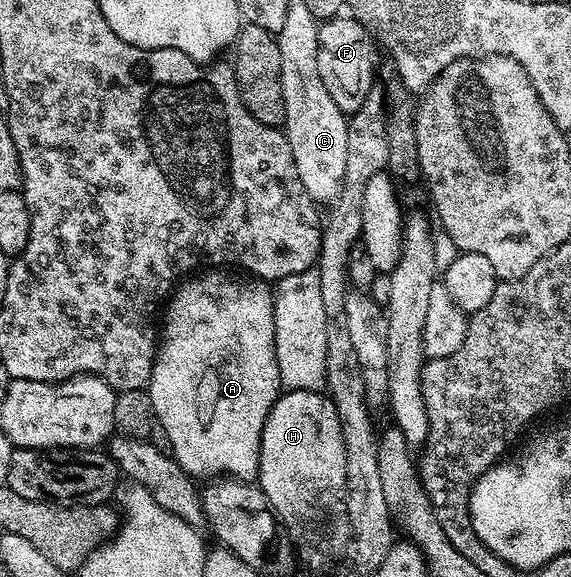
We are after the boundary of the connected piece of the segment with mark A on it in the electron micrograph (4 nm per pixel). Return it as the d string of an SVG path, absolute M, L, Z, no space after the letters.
M201 271L196 275L189 275L184 278L174 288L171 296L168 298L167 304L164 306L163 314L165 313L165 325L163 321L163 328L159 333L159 344L157 347L157 356L153 358L153 370L151 371L151 379L147 386L147 392L151 395L151 403L153 404L153 410L157 416L157 424L163 427L163 431L167 431L167 439L171 439L171 447L173 448L172 456L183 467L183 471L188 473L190 477L194 479L216 479L222 475L228 475L230 477L237 478L238 481L253 481L257 476L257 468L259 467L259 447L261 446L261 436L263 435L263 423L267 419L267 415L271 411L271 407L277 398L281 396L283 392L283 386L279 379L279 363L275 359L275 311L273 310L273 298L275 296L274 290L270 288L266 282L260 279L245 279L249 281L236 281L233 277L228 277L228 272L225 271Z

